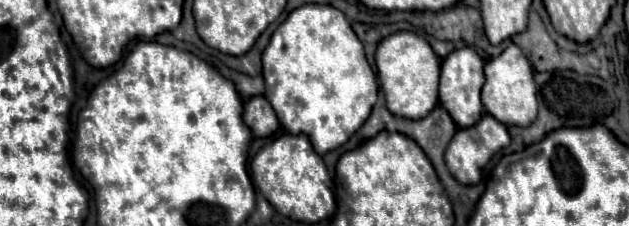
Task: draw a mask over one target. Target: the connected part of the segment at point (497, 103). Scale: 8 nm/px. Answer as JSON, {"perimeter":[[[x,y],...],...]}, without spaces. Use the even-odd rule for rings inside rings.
{"perimeter":[[[509,45],[501,55],[485,63],[485,85],[481,89],[481,101],[489,115],[495,115],[503,125],[527,127],[537,117],[537,89],[533,81],[533,69],[523,51],[517,45]]]}

